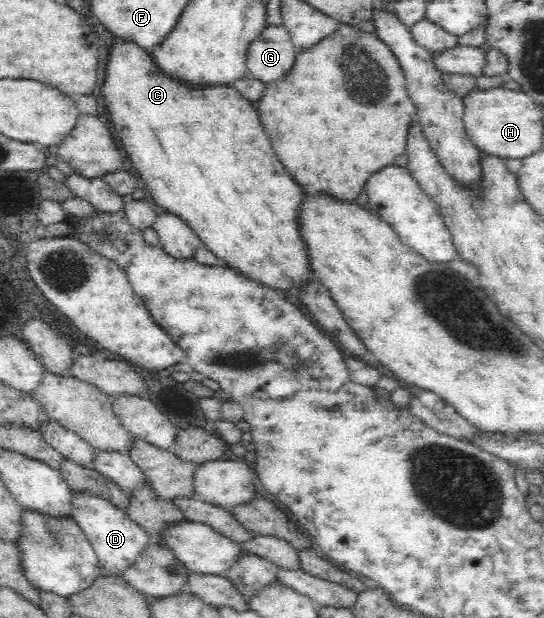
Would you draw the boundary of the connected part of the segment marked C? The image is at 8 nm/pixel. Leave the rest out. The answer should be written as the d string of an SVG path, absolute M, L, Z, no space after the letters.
M117 35L107 56L107 74L101 86L101 96L105 98L106 108L111 114L111 120L116 128L120 144L127 152L128 167L136 168L142 180L146 184L145 192L150 196L150 200L156 205L163 206L165 210L181 220L184 220L189 227L197 233L203 245L221 258L225 266L235 268L240 272L245 272L246 276L251 276L266 286L275 286L275 288L295 288L297 284L303 284L307 278L311 278L311 271L307 268L307 258L303 258L303 242L299 242L299 236L295 234L295 206L299 204L299 184L293 180L293 176L283 168L279 158L275 156L275 149L269 140L269 135L265 132L261 121L257 103L251 99L243 97L239 90L232 84L227 83L189 83L179 77L171 77L165 73L159 63L154 60L151 50L139 46L133 39L125 39Z

